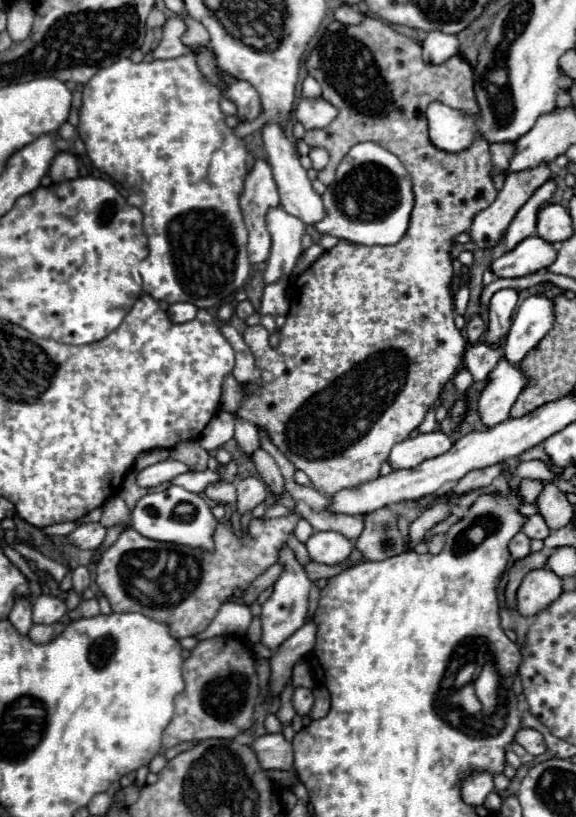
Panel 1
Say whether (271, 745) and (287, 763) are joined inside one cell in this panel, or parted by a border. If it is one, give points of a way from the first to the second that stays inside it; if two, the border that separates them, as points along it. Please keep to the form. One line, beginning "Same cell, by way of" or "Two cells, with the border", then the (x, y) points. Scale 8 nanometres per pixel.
Same cell, by way of (282, 752)

